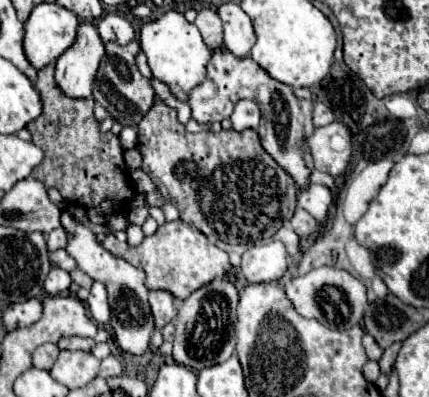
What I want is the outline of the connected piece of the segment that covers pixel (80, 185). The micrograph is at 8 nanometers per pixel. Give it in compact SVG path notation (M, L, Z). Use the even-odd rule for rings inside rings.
M54 64L38 70L36 90L42 100L42 114L26 128L32 134L32 142L44 150L44 160L32 170L32 176L46 188L56 188L62 198L82 208L96 208L104 200L114 200L116 212L128 212L130 200L136 190L128 180L124 150L112 132L102 134L94 118L92 98L68 98L54 82Z

